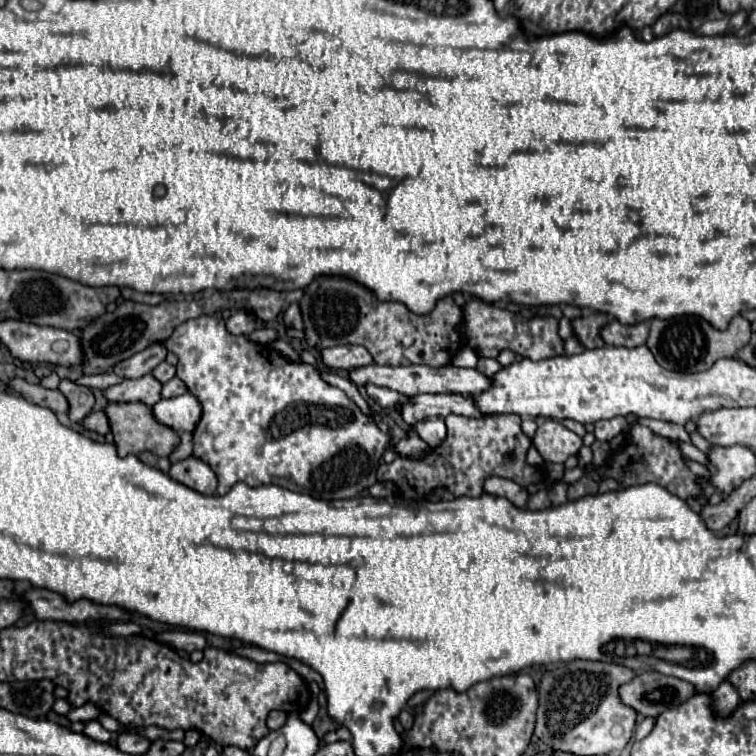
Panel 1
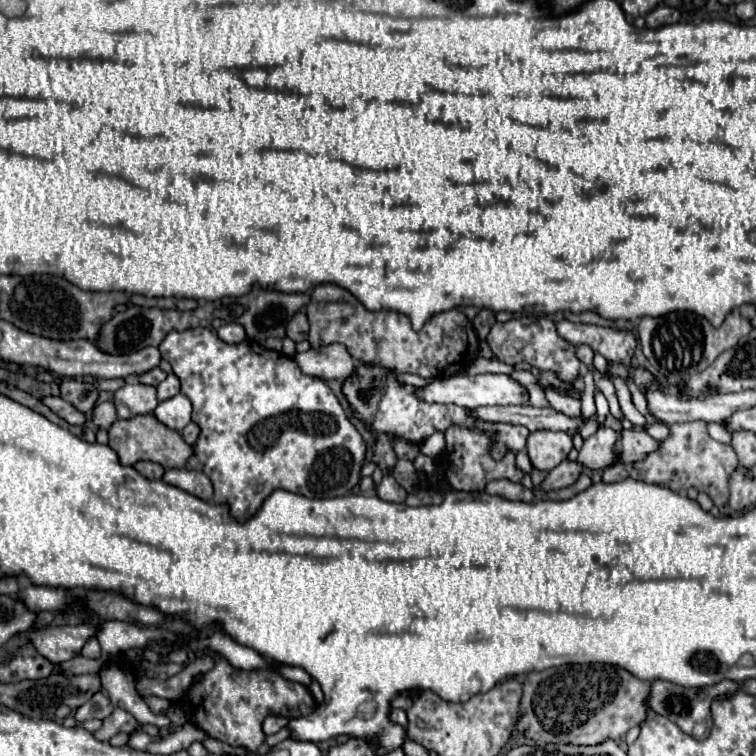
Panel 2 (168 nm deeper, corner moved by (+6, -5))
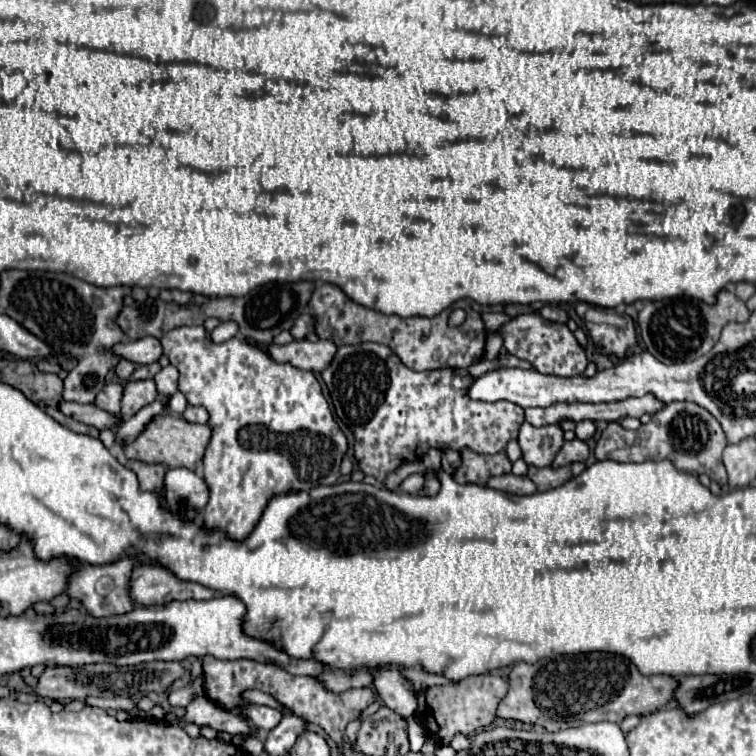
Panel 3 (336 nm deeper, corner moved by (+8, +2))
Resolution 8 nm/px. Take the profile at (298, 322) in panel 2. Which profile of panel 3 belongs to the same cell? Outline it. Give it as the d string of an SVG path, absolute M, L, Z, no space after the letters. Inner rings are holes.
M300 315L300 317L296 317L296 321L294 321L294 325L292 325L292 329L290 329L290 333L292 333L292 337L294 339L304 339L310 331L314 329L314 319L310 317L310 315Z

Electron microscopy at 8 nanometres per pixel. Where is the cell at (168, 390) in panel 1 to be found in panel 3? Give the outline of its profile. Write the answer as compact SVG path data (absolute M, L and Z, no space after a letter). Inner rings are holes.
M174 365L164 367L156 377L156 389L160 397L170 397L170 393L178 391L178 369Z

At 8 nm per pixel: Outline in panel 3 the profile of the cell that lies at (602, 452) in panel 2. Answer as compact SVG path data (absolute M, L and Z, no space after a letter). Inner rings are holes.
M582 421L576 425L576 437L580 441L588 441L590 437L594 437L594 433L596 433L596 425L590 421Z

